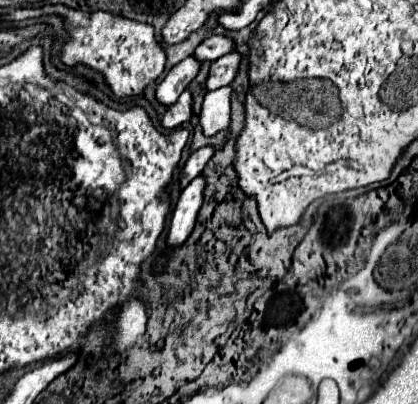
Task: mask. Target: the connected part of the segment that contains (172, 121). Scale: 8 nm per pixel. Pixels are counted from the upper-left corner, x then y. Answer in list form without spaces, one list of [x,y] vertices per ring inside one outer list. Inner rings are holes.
[[[189,91],[181,93],[179,99],[175,101],[175,105],[171,105],[171,107],[163,113],[163,117],[161,117],[161,121],[159,121],[161,127],[165,127],[165,129],[177,129],[179,125],[187,123],[187,121],[191,119],[191,103],[193,103],[191,93],[189,93]]]

